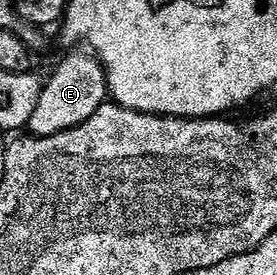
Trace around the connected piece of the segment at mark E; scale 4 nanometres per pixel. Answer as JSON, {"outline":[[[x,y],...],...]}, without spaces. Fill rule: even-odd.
{"outline":[[[70,51],[66,58],[59,63],[54,69],[54,74],[49,78],[45,78],[42,93],[38,97],[36,103],[36,111],[32,111],[32,119],[30,120],[28,129],[33,136],[51,137],[52,135],[60,135],[60,131],[72,131],[72,127],[80,127],[88,119],[92,119],[92,115],[96,115],[96,111],[101,105],[107,104],[108,86],[106,84],[106,66],[94,56],[93,52],[78,53],[82,51]]]}

